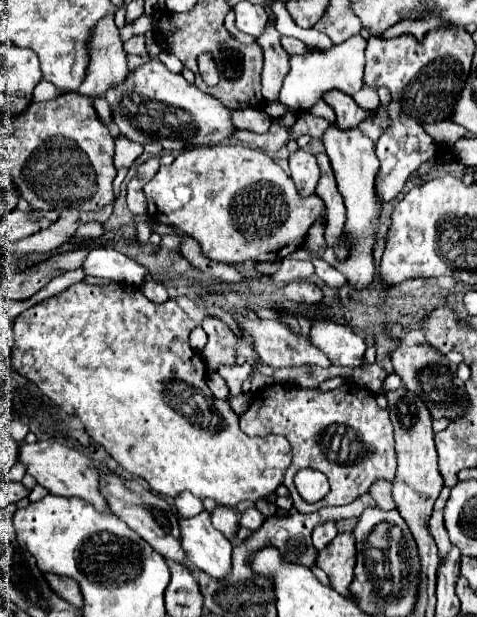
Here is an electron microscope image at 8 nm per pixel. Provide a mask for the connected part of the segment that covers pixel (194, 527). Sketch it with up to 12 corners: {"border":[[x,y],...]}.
{"border":[[205,512],[179,520],[187,562],[221,580],[231,572],[231,542]]}

